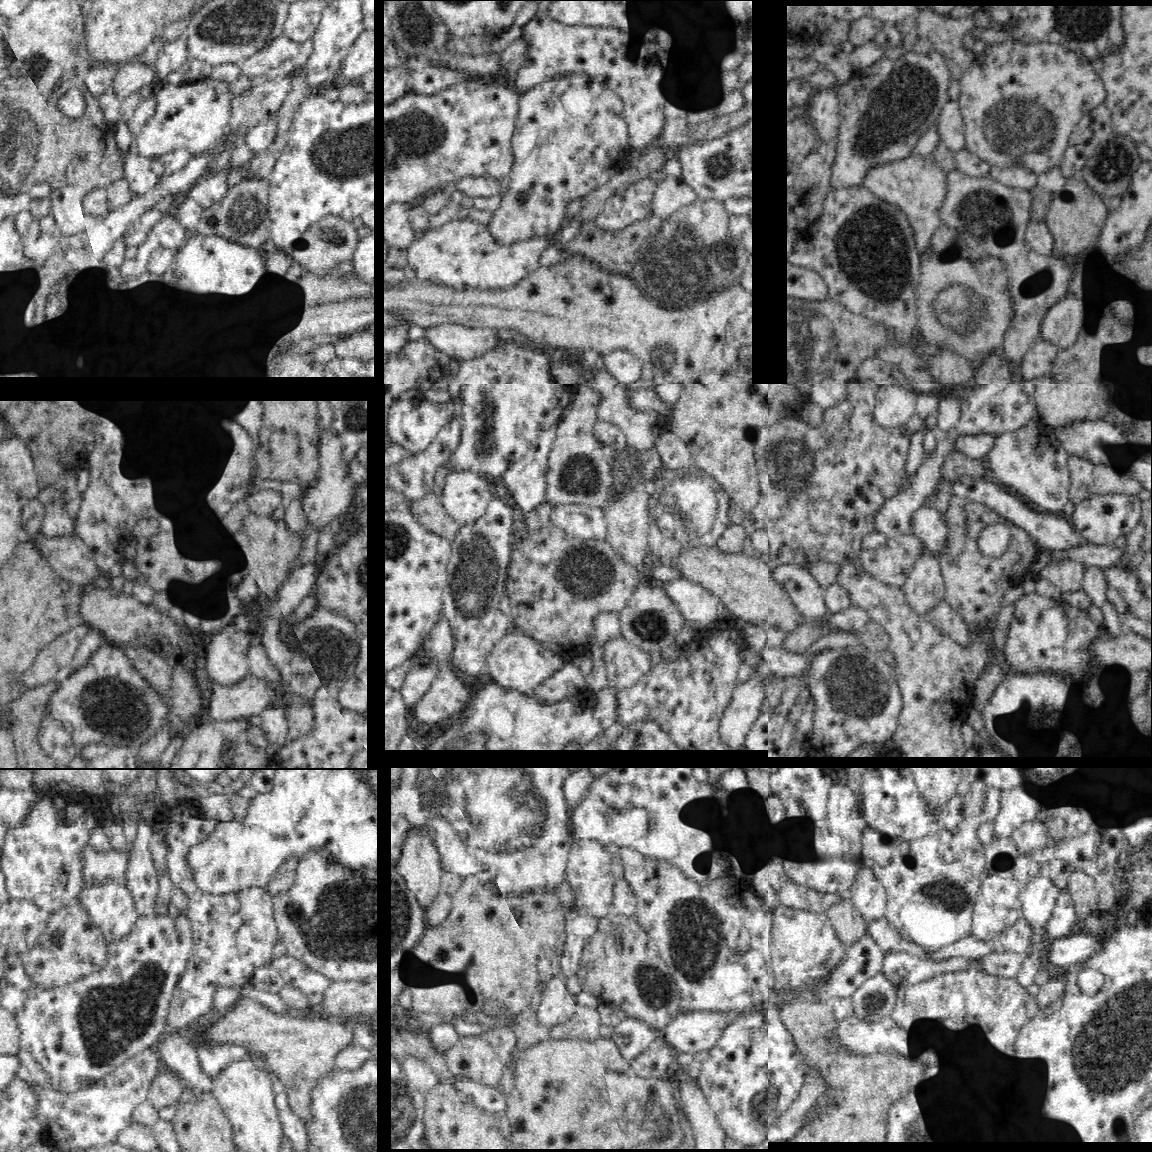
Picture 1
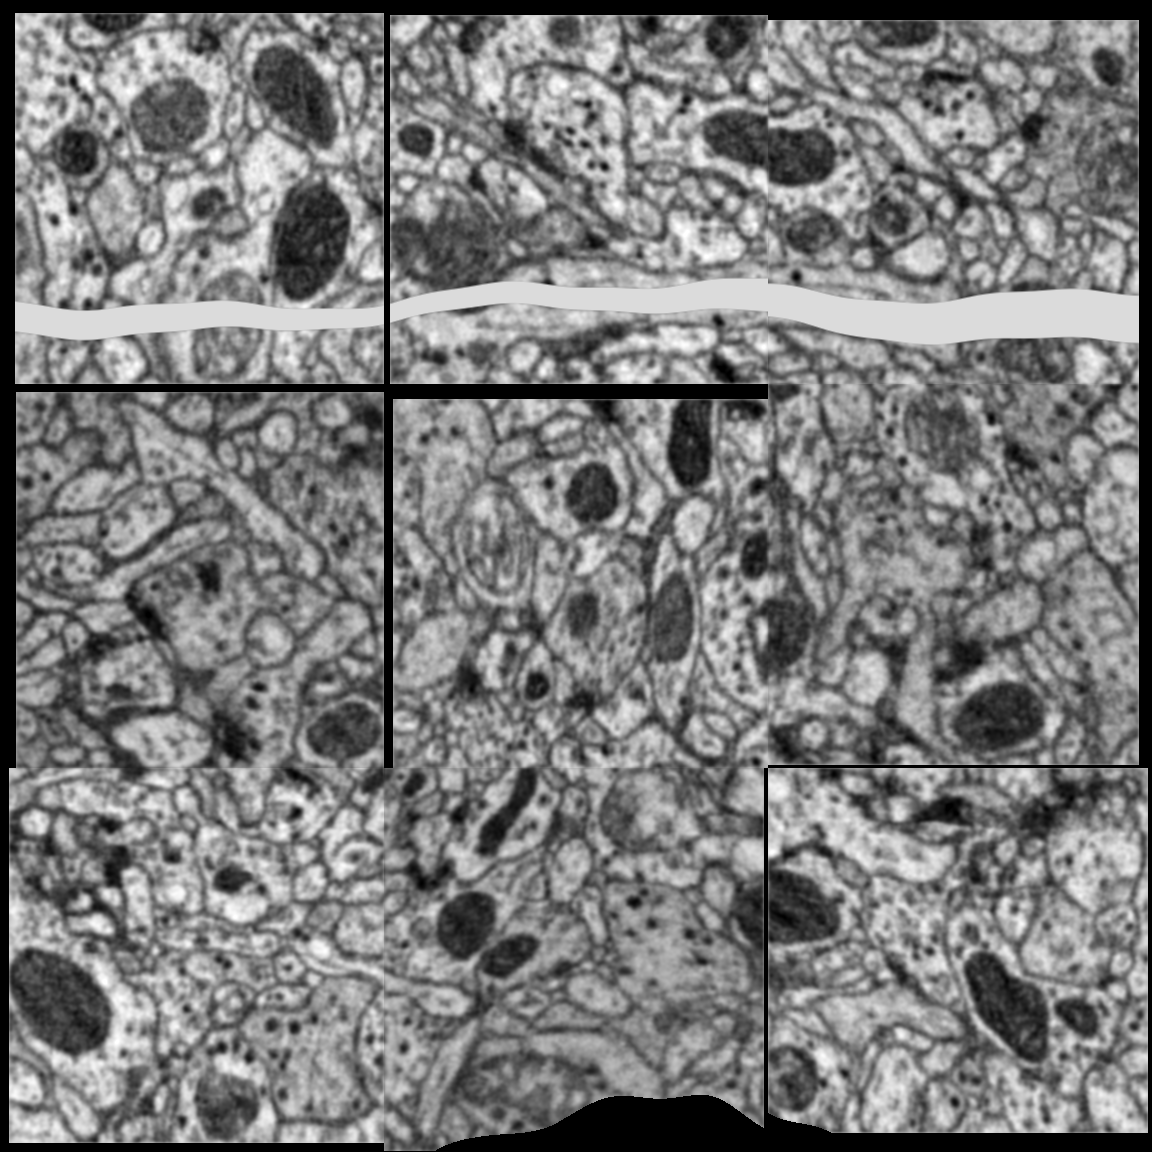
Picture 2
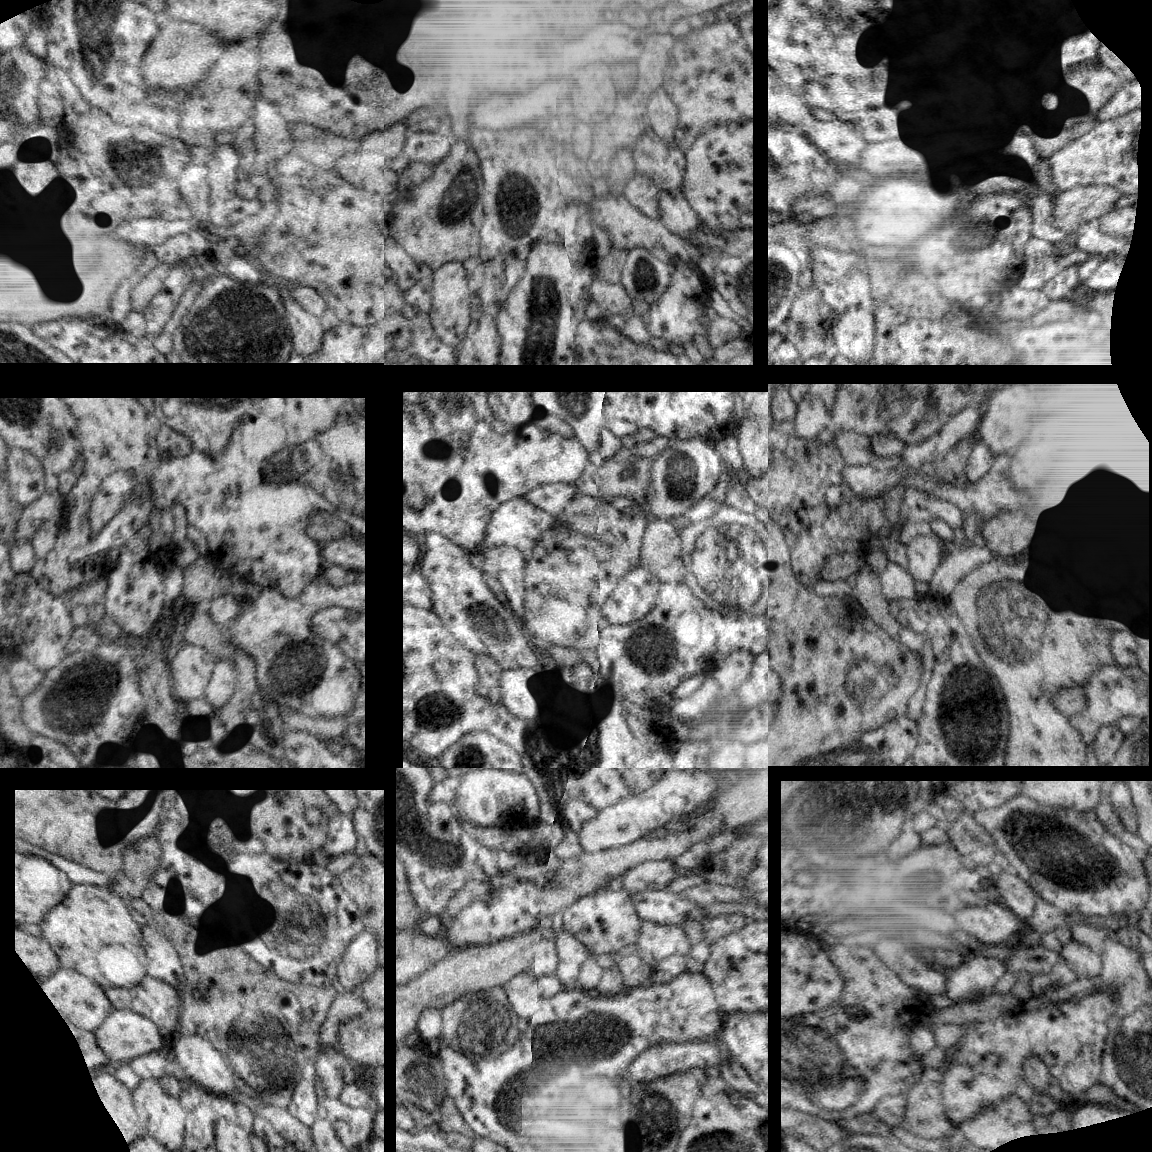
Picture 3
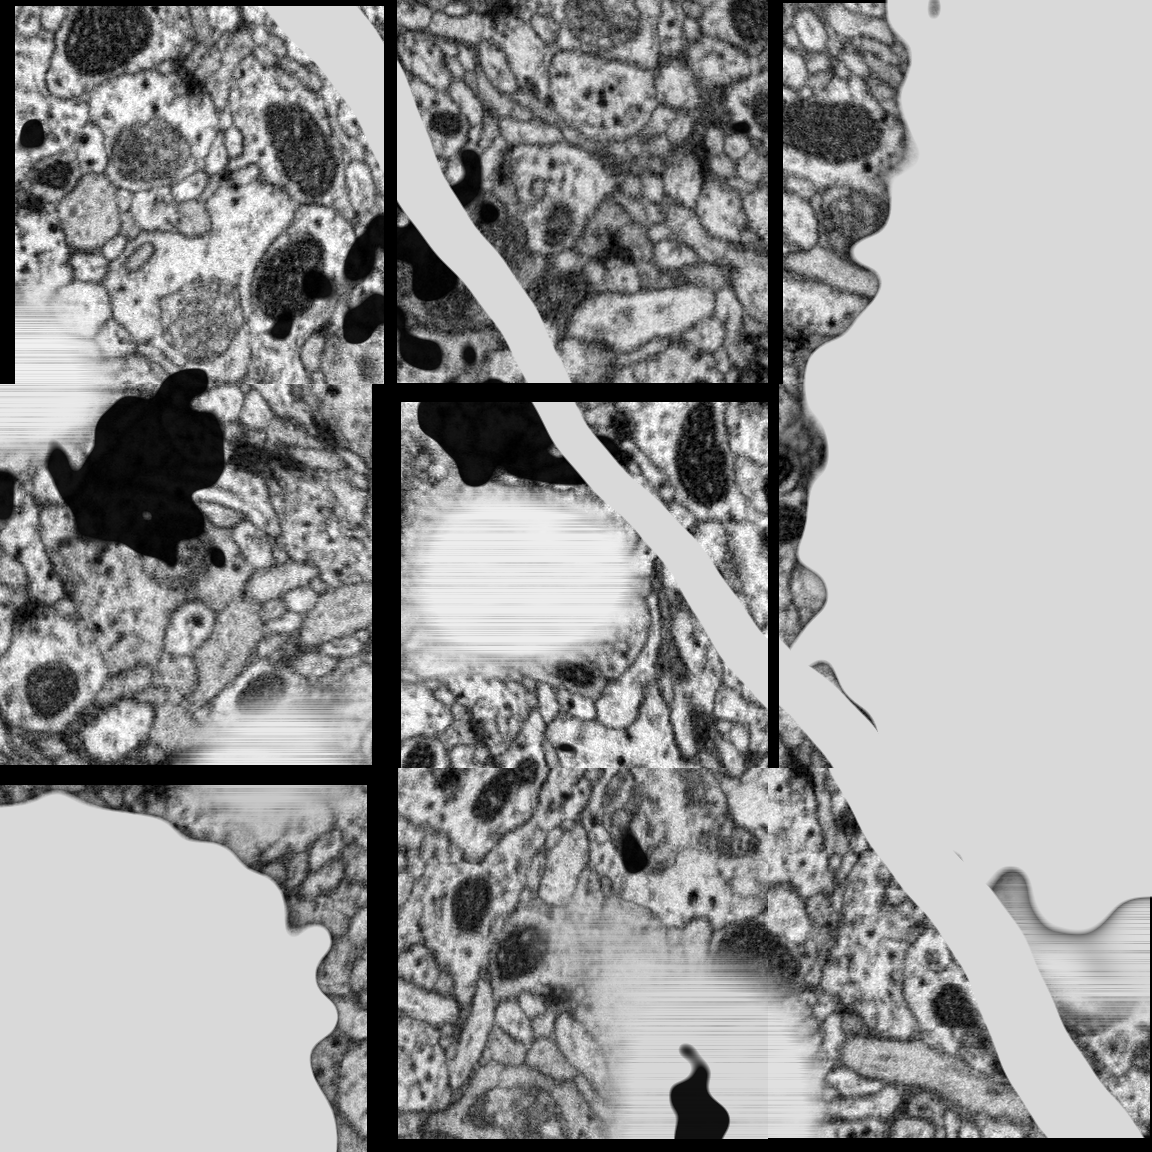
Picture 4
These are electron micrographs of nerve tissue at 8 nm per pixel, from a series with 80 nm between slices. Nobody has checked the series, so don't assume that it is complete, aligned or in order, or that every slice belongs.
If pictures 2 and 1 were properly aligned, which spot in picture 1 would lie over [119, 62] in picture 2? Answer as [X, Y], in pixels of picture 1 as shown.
[1078, 77]

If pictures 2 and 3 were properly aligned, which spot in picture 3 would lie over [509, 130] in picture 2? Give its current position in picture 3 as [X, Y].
[825, 941]

